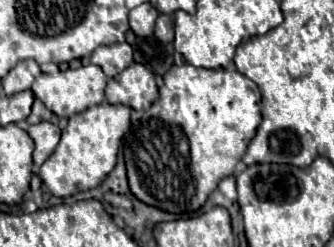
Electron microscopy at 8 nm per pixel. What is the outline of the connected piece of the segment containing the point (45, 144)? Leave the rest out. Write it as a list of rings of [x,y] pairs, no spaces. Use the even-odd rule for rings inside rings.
[[[38,122],[28,128],[30,138],[34,140],[34,166],[40,168],[48,156],[54,152],[54,148],[60,142],[60,128],[52,122]]]

